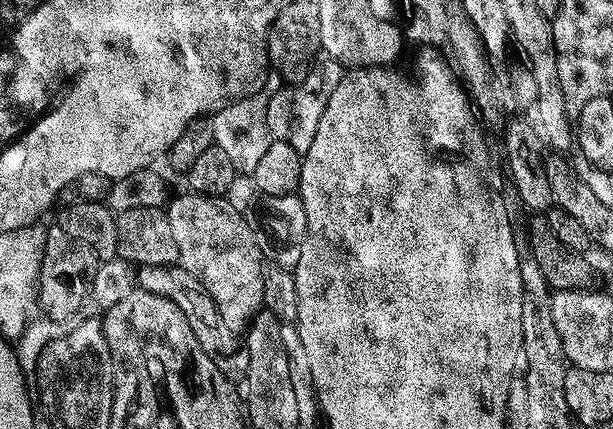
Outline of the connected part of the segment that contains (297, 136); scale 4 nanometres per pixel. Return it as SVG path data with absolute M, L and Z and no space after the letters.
M322 56L311 65L304 80L283 85L283 90L272 93L266 99L266 132L273 141L292 144L296 152L304 155L308 152L308 144L312 144L312 136L316 134L316 124L320 124L320 116L324 116L324 104L328 104L328 96L336 92L336 84L340 84L344 67L336 59Z

